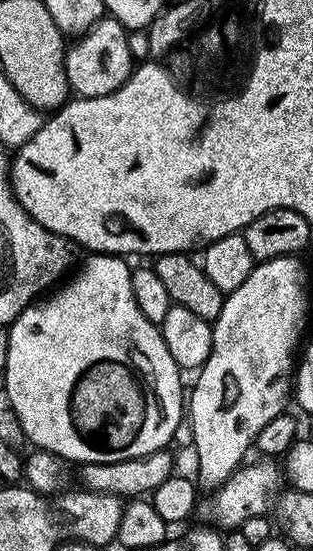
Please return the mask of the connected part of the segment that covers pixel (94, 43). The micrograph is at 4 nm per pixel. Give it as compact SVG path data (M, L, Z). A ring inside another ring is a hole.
M105 17L97 21L86 34L79 36L73 42L76 43L73 47L71 44L67 48L64 64L66 65L68 85L77 96L89 99L90 97L102 97L106 93L114 93L131 77L134 70L134 60L128 44L129 34L128 28L123 27L118 20Z

